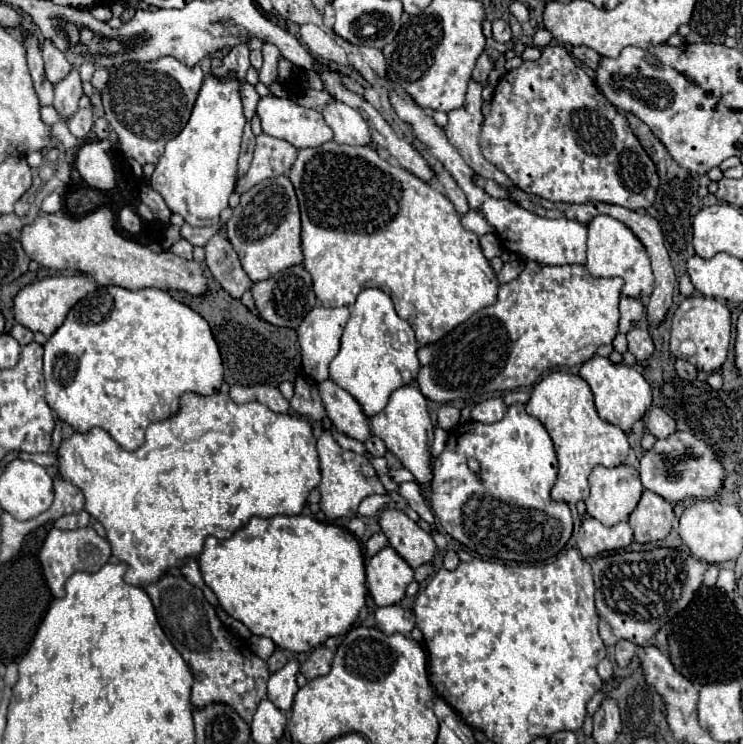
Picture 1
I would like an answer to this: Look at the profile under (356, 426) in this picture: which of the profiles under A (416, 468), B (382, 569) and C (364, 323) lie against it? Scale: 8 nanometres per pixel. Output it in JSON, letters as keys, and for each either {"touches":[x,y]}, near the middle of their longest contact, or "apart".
{"A":{"touches":[370,427]},"B":"apart","C":{"touches":[352,397]}}

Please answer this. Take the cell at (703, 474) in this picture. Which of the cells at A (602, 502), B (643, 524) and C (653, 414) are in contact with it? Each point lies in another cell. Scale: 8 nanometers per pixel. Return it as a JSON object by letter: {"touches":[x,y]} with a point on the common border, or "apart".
{"A":{"touches":[639,477]},"B":{"touches":[659,495]},"C":{"touches":[666,436]}}

